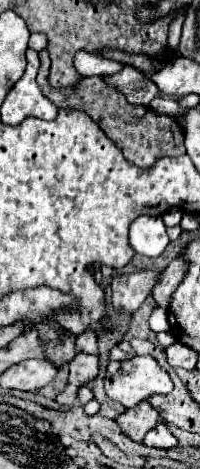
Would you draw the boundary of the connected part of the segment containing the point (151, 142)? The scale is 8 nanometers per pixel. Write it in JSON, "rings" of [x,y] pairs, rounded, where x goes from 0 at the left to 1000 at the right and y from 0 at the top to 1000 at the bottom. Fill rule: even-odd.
{"rings":[[[200,111],[200,154],[190,154],[190,183],[210,188],[210,200],[280,222],[290,230],[350,230],[350,235],[410,235],[490,269],[510,273],[520,286],[560,294],[560,303],[610,320],[630,341],[670,345],[700,358],[750,358],[790,337],[810,333],[910,333],[920,320],[920,286],[890,260],[860,247],[830,243],[780,243],[770,235],[730,226],[660,226],[630,217],[620,200],[590,192],[550,188],[520,175],[515,162],[460,162],[400,171],[370,186],[325,190],[275,190],[240,175],[240,149],[250,149],[250,124],[240,111]]]}

